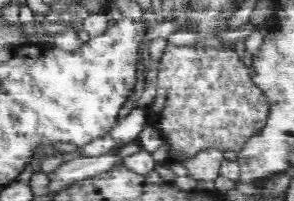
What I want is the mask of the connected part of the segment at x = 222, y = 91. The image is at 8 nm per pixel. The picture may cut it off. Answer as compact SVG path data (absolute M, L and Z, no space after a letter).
M167 44L159 58L156 95L147 107L150 125L159 130L169 146L168 161L178 161L179 157L190 157L209 147L221 152L239 152L242 147L265 126L271 103L267 95L249 76L245 64L239 56L227 56L229 50L209 48L211 56L199 56L199 46L175 46Z

